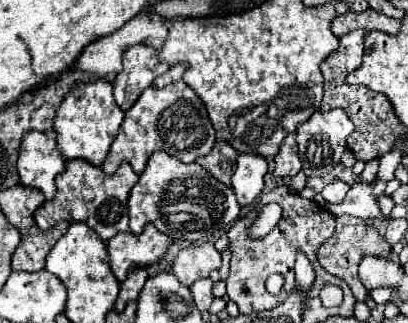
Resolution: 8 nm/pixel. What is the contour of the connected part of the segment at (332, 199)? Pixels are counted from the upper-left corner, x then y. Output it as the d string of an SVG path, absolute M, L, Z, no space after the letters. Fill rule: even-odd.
M333 181L321 191L321 195L327 203L341 203L345 199L347 191L349 191L349 185L345 181Z

